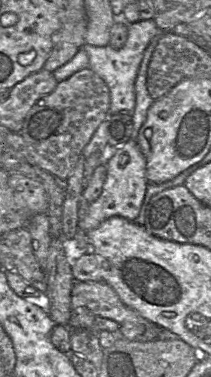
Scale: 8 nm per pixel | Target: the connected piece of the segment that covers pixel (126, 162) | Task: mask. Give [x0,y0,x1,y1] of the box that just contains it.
[71,139,148,270]

